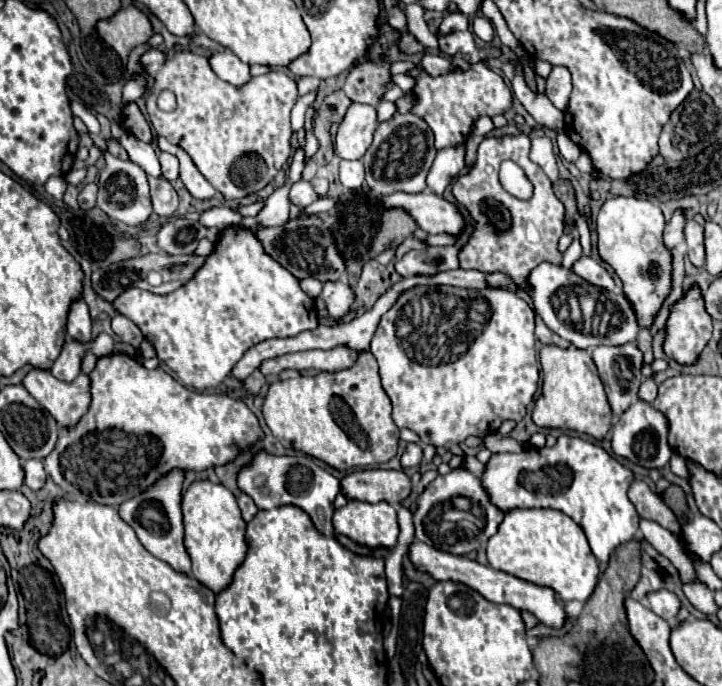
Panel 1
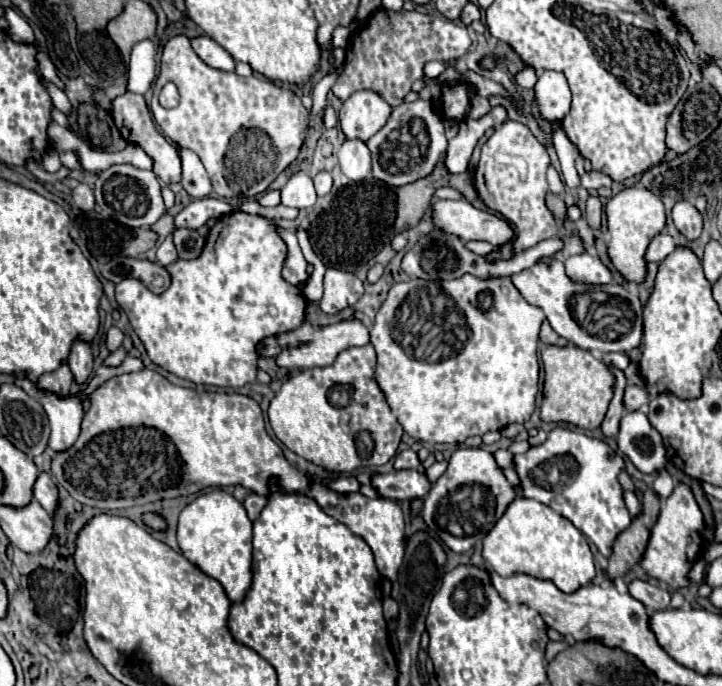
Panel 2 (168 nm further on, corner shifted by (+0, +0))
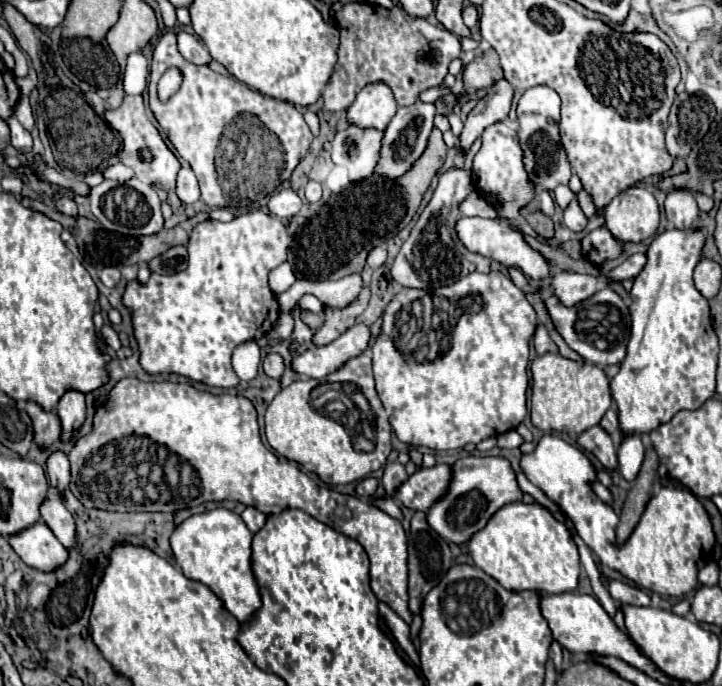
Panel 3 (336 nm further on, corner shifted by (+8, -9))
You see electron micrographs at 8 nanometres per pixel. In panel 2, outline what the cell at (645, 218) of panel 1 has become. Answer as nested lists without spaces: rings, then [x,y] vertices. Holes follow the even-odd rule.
[[[632,186],[616,196],[612,196],[606,204],[606,216],[608,216],[608,232],[610,232],[610,242],[608,242],[608,254],[616,266],[616,270],[630,282],[642,282],[646,276],[646,260],[644,252],[650,244],[650,240],[660,234],[660,230],[666,224],[666,214],[664,214],[664,204],[662,200],[646,190],[644,186]]]

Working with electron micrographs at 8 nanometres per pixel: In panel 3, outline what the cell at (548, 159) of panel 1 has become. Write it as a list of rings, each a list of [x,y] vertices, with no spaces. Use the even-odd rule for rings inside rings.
[[[540,189],[538,199],[540,199],[540,211],[544,215],[554,215],[554,199],[550,197],[550,193],[546,189]]]

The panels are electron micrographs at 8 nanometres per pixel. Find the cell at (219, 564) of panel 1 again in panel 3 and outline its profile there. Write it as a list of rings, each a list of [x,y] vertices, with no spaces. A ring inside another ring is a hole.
[[[216,507],[184,519],[172,533],[170,545],[176,565],[188,579],[208,585],[224,603],[224,607],[240,621],[248,621],[260,607],[258,585],[250,569],[250,541],[252,533],[234,511]]]

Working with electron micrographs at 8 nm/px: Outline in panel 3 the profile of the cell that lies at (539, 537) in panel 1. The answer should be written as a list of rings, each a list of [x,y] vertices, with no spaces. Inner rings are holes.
[[[520,501],[498,509],[488,525],[468,543],[474,565],[494,577],[508,591],[570,593],[578,589],[580,557],[568,529],[556,521],[542,505],[524,505]]]

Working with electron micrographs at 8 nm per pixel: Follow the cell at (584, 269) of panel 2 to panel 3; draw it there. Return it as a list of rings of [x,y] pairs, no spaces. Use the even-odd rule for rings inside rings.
[[[570,271],[556,273],[554,279],[552,279],[552,287],[554,287],[556,297],[560,297],[560,301],[566,307],[572,307],[578,301],[584,301],[584,299],[588,299],[590,295],[594,295],[598,291],[596,277],[570,273]]]

